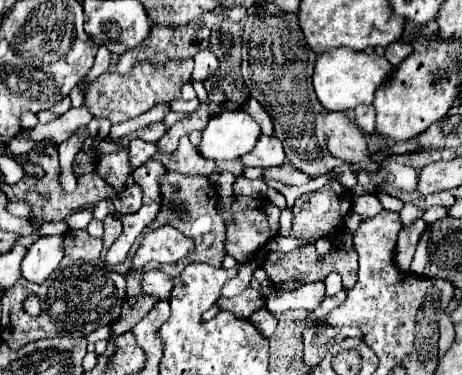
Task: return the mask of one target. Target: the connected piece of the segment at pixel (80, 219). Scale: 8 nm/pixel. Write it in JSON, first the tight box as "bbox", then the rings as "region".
{"bbox":[68,207,94,230],"region":[[[87,207],[75,212],[69,219],[68,225],[71,230],[85,230],[91,220],[94,218],[92,209]]]}

